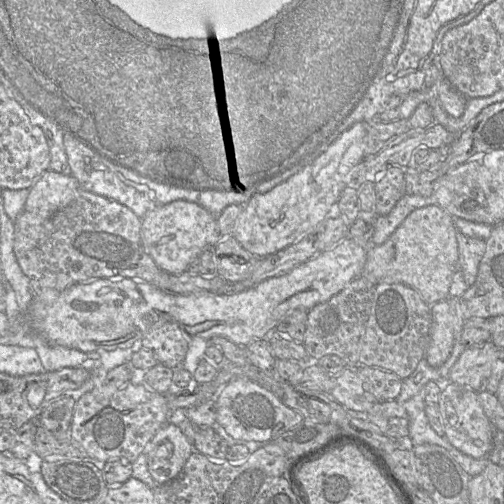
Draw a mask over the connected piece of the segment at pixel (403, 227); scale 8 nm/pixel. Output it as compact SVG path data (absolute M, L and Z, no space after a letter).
M431 204L431 205L416 209L406 217L406 219L400 224L400 226L383 244L370 245L367 248L366 262L361 272L361 276L363 276L364 278L366 278L368 281L370 281L375 285L380 283L389 283L389 284L401 283L401 284L407 285L415 289L419 293L423 301L430 306L435 304L436 302L446 300L448 298L452 298L452 297L449 297L449 289L450 289L451 282L455 272L459 270L459 251L458 251L457 234L458 234L458 230L455 227L454 218L439 206L435 204Z

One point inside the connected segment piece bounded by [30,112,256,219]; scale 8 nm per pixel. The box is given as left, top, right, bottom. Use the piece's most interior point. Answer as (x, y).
(69, 155)

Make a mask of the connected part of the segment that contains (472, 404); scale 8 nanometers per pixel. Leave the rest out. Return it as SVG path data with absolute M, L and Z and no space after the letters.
M452 381L442 385L438 400L444 436L460 452L473 458L485 458L493 443L493 426L480 403L478 392Z

